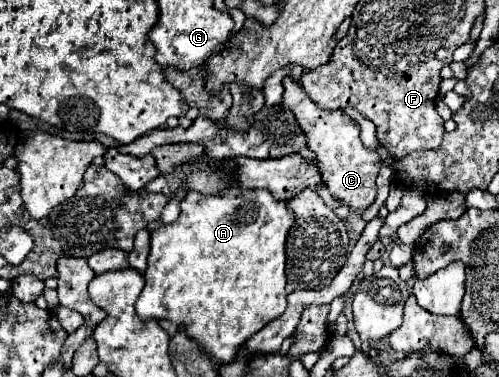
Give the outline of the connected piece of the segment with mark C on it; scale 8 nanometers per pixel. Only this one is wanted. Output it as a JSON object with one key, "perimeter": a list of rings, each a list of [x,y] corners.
{"perimeter":[[[284,78],[284,98],[282,108],[292,112],[302,134],[306,136],[306,146],[314,152],[314,164],[320,170],[322,182],[330,188],[330,194],[340,204],[364,212],[368,206],[374,204],[376,198],[376,176],[382,166],[380,156],[374,150],[368,150],[360,142],[360,126],[356,120],[352,120],[342,110],[322,110],[318,108],[306,92],[302,92],[302,86],[294,82],[292,78]]]}

